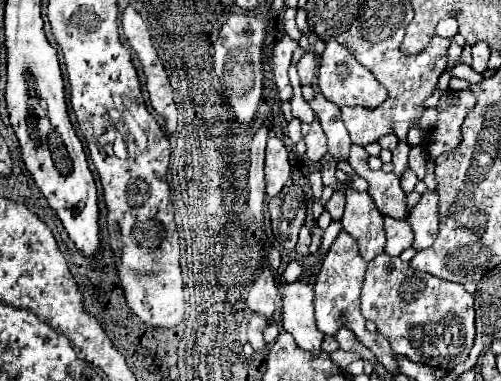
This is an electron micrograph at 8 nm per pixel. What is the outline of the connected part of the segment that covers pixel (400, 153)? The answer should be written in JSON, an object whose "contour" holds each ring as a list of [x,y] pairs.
{"contour":[[[399,140],[399,144],[397,144],[397,148],[395,150],[391,150],[391,154],[393,154],[393,166],[395,166],[395,174],[397,176],[401,176],[407,168],[409,168],[409,164],[407,164],[407,156],[409,156],[409,146],[405,144],[405,140]]]}

